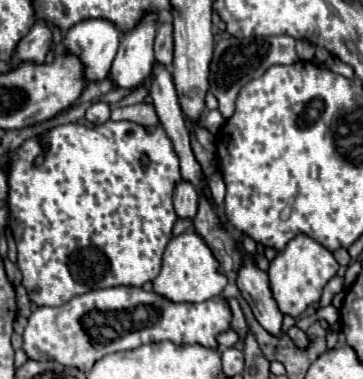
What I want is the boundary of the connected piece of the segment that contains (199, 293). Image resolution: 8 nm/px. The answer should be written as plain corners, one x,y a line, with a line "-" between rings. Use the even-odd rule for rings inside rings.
184,231
178,237
172,237
166,251
164,251
164,261
160,275
152,281
154,291
168,301
174,303
188,303
188,301
208,301
218,295
222,295
226,287
226,277
218,273
218,261
194,231

